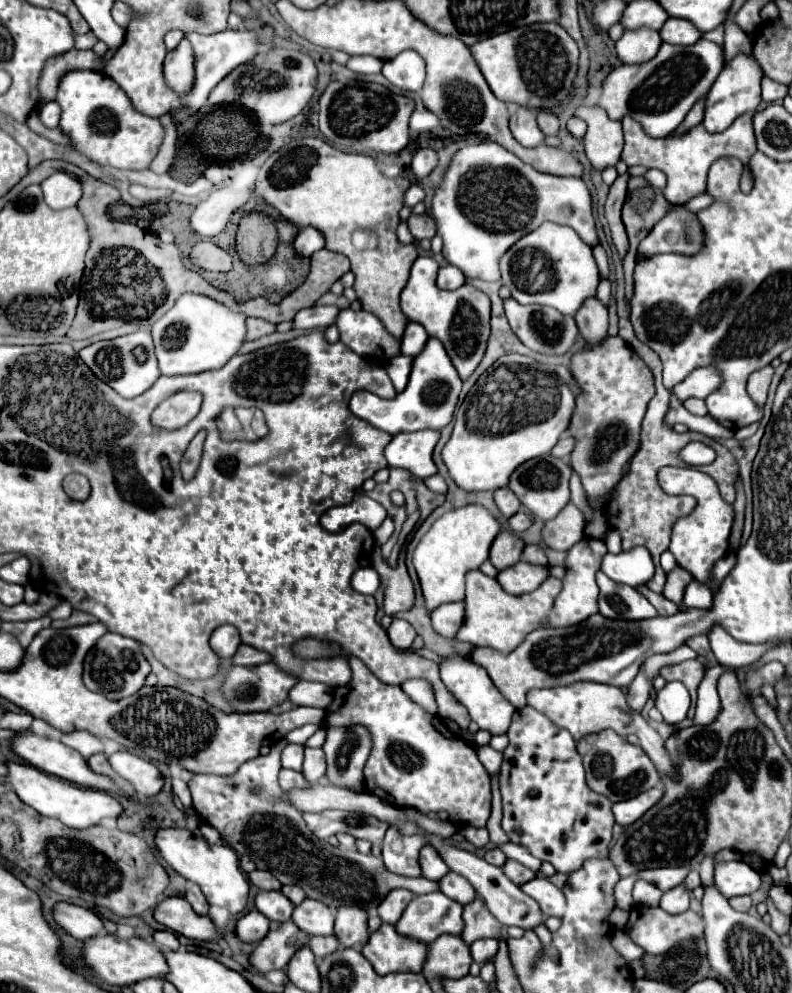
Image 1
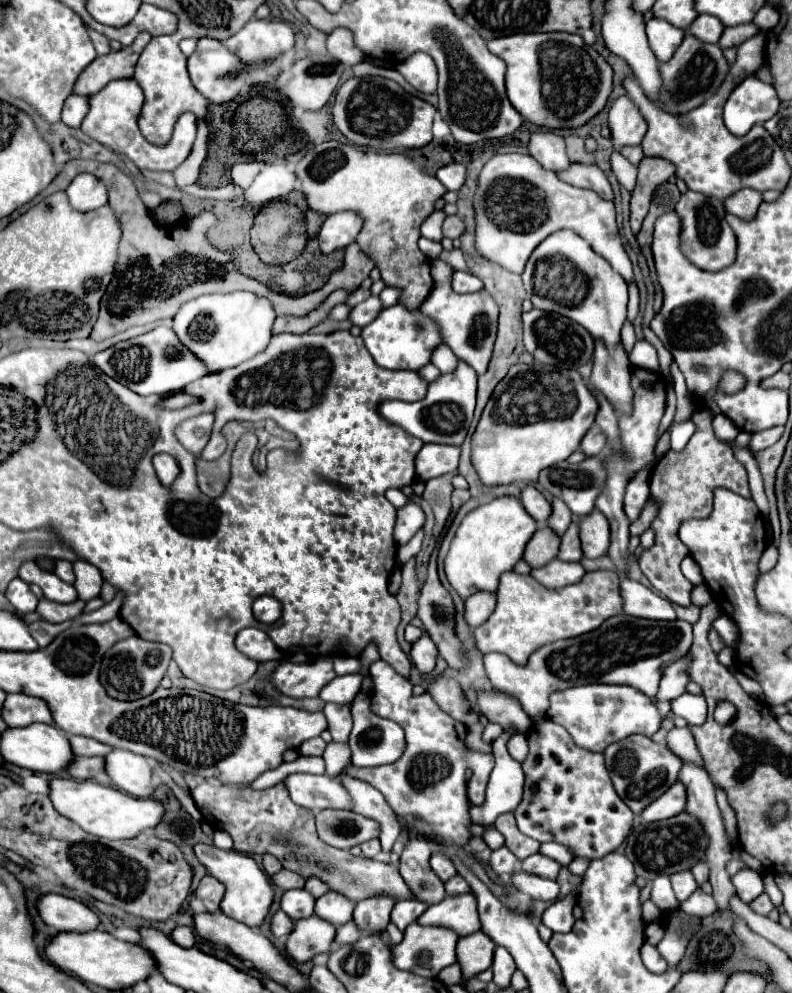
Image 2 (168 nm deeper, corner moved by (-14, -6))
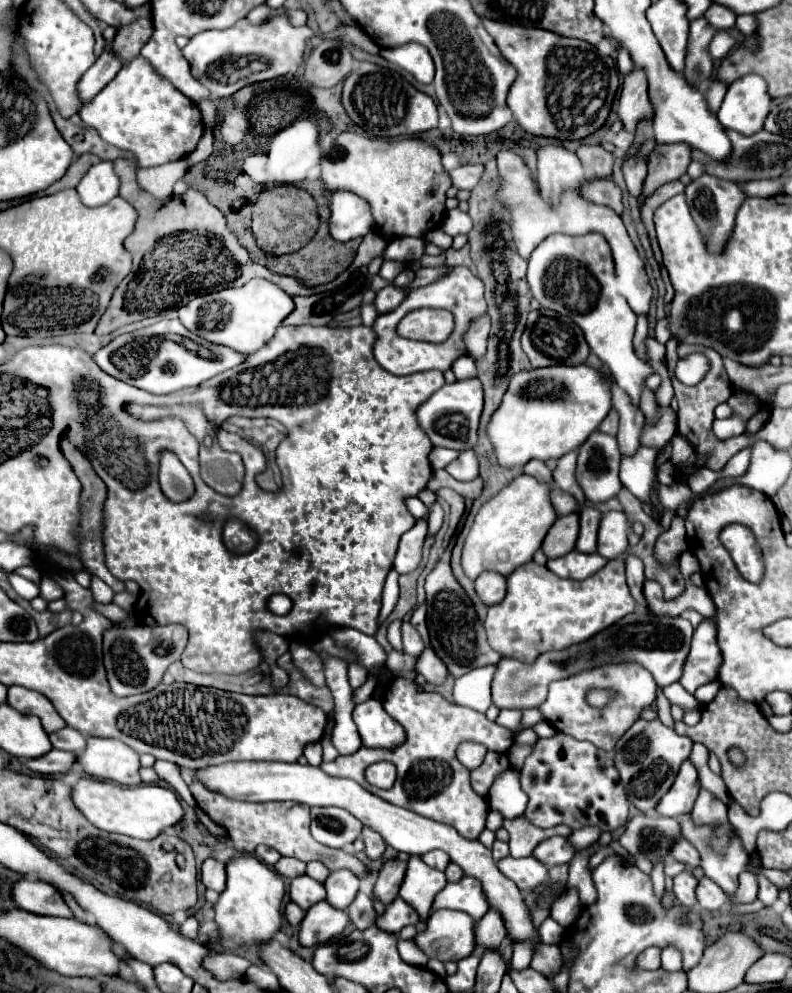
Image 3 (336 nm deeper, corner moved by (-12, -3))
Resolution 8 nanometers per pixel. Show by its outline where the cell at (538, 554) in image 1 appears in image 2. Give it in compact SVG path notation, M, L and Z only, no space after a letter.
M572 521L568 531L562 535L562 545L558 559L562 561L580 561L584 557L582 547L580 547L580 537L578 537L578 521Z

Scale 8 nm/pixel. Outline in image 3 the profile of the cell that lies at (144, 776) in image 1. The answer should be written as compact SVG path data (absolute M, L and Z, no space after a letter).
M88 738L88 746L78 754L84 772L94 778L112 780L124 786L138 786L140 756L120 740L114 738Z

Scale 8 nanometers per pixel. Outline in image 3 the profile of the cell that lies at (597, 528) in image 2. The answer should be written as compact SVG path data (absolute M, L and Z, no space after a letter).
M606 512L598 528L598 554L616 558L628 550L628 518L624 512Z

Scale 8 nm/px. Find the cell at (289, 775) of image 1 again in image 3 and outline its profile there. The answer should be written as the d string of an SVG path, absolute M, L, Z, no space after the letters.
M228 762L222 766L208 766L206 770L198 770L196 774L198 774L196 778L206 788L218 790L218 792L222 792L230 798L236 798L236 800L250 800L250 802L292 800L292 802L300 802L306 806L344 808L350 814L354 814L364 826L376 830L386 840L386 844L398 852L422 856L430 850L444 850L450 856L450 860L464 870L466 876L472 876L482 884L482 892L488 900L488 906L492 910L498 910L498 914L502 914L502 920L506 922L506 936L510 938L510 942L512 944L530 942L532 952L536 952L540 938L538 938L538 932L532 924L532 916L530 916L530 910L524 902L522 892L518 890L518 886L510 878L506 878L498 870L498 866L492 860L490 848L486 848L478 840L462 838L452 826L428 820L428 818L414 814L406 808L394 806L394 804L370 794L358 782L328 776L318 766L302 766L298 762L294 762L294 764L286 764L286 762Z

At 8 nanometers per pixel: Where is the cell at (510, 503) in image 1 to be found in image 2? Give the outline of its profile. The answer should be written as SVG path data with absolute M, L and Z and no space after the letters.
M526 487L520 495L522 505L528 507L528 513L532 513L532 517L536 517L540 527L546 527L550 515L552 515L552 503L536 489L536 487Z

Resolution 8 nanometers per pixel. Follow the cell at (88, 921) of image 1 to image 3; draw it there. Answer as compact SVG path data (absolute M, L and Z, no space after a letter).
M20 880L14 890L12 890L12 900L18 908L40 914L40 916L62 916L62 918L72 918L72 910L60 896L60 892L42 882L42 880Z

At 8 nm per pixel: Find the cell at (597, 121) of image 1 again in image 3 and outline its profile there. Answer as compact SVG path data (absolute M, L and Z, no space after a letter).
M634 68L628 76L624 76L624 84L622 84L620 100L618 100L618 116L624 124L624 130L632 134L636 132L642 120L654 118L654 110L648 100L646 76L638 68Z

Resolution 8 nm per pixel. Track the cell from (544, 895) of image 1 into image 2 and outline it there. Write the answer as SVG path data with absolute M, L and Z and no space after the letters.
M514 871L510 875L510 881L512 881L512 885L518 891L522 891L522 893L534 897L534 899L554 901L560 895L560 887L558 887L556 881L546 879L546 877L540 877L540 875L526 873L526 871Z

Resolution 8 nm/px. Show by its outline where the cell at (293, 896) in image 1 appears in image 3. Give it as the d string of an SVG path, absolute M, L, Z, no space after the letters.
M308 862L306 874L310 874L310 878L314 878L314 880L318 880L318 882L324 882L330 872L328 872L328 868L326 868L322 862Z

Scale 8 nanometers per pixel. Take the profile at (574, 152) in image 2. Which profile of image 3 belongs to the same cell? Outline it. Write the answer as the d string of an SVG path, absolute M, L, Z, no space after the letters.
M580 146L576 150L576 156L580 158L584 170L588 172L588 176L610 176L612 174L612 166L614 166L614 156L610 152L606 152L600 146Z

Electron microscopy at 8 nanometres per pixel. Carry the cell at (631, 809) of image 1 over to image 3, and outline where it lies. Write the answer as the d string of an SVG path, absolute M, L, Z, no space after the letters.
M686 760L680 766L680 772L678 772L672 788L660 798L654 812L658 816L682 816L682 814L688 814L692 810L692 806L694 806L696 796L698 796L698 788L700 788L700 782L698 782L696 770Z

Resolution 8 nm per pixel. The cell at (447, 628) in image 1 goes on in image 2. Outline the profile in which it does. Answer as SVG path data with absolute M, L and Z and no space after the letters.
M478 591L472 597L466 599L466 621L472 629L476 629L480 623L484 623L496 607L496 593Z

